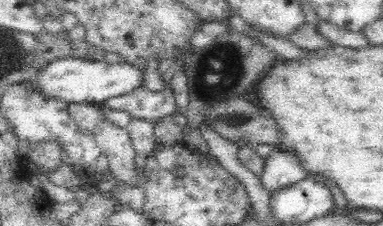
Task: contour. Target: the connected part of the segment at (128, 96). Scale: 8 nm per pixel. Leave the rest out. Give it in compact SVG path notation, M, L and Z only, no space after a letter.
M170 85L160 92L148 91L145 87L140 86L122 96L108 98L102 106L105 110L126 110L132 119L142 120L154 120L174 115L176 112Z

